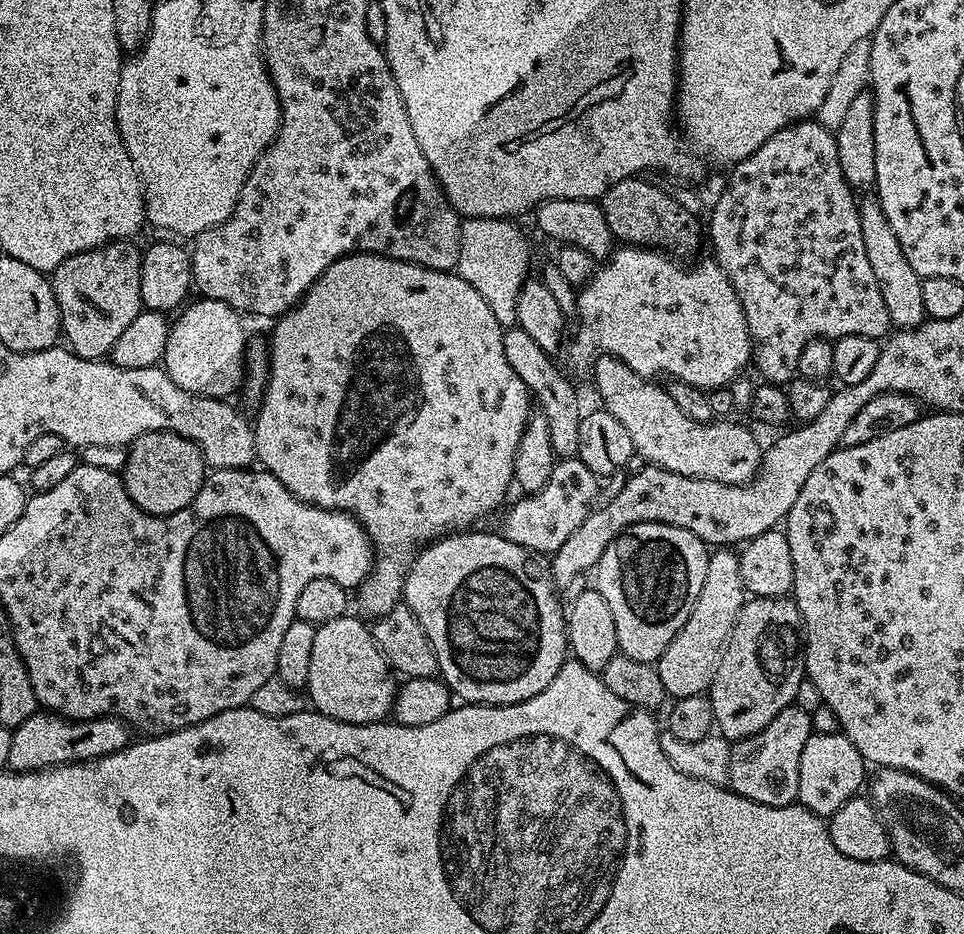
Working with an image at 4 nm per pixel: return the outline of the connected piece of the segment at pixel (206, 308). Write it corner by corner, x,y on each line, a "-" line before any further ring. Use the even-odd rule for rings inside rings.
194,300
181,307
178,312
180,317
171,321
162,367
174,382
174,386
182,386
182,390
190,390
199,396
232,398
235,392
241,391
246,375
246,349
249,337
244,336
244,324
240,321
243,320
241,313
221,300

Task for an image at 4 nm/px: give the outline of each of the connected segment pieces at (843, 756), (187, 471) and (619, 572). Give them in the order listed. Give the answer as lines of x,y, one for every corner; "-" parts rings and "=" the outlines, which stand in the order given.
843,732
834,734
812,733
812,737
802,746
802,762
798,766
798,800
815,816
827,818
844,805
851,796
857,795
865,787
864,768
866,762
862,754
846,738
=
144,432
126,452
122,479
133,502
151,516
169,516
192,503
204,484
204,455
194,442
173,432
=
654,522
630,526
606,546
594,569
594,588
602,594
602,598
606,598
606,606
610,606
610,614
614,614
616,646
623,655
638,658
638,662
647,664
655,664
660,659
674,634
678,634
686,618
690,618
694,602
698,602
702,582
706,582
709,555
704,541
690,534
690,530

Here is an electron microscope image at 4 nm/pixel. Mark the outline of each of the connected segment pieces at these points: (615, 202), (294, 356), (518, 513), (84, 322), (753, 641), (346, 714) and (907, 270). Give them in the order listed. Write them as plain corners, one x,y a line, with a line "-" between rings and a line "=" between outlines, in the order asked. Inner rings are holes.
631,176
622,182
614,182
614,186
610,186
610,190
606,190
600,195
598,203
606,218
606,226
610,226
613,237
625,245
663,250
676,258
695,257
697,255
695,252
700,248
700,232
702,236
701,217
686,209
679,199
675,200
670,193
663,192
658,185
651,184
650,181
644,179
648,178
=
354,252
333,262
314,282
314,286
310,286
303,300
279,317
275,324
268,353
268,383
258,404
260,413
256,420
254,416
256,460
264,463
261,464
263,471
274,474
274,478
278,478
278,482
282,482
282,486
286,486
286,490
302,502
319,508
333,508
335,512
351,512
360,521
372,539
376,555
372,573
358,589
360,604
364,607
365,617
382,617
401,603
404,579
408,577
408,567
412,565
417,549
437,538
475,525
472,524
475,520
482,519
487,512
505,503
504,495
514,484
512,471
516,447
533,411
533,397
526,382
514,374
514,366
506,362
506,354
502,354
505,329
500,327
498,318
494,318
490,306
486,306
486,298
482,298
482,294
478,294
478,290
474,290
474,286
470,286
470,282
463,280
455,271
435,272
421,264
392,260
374,252
=
560,458
552,468
542,490
521,495
517,504
507,505
502,534
510,542
537,554
554,554
586,522
586,518
601,503
601,477
595,476
579,458
=
113,240
101,248
66,258
51,273
54,298
60,311
60,330
67,347
76,356
102,360
122,338
126,326
138,318
140,303
140,258
142,252
128,240
=
757,596
755,598
745,599
744,605
740,607
738,618
732,627
732,633
728,635
728,642
724,645
724,654
720,657
720,665
716,668
716,676
712,679
710,689
710,699
712,701
712,719
719,735
723,736
729,742
745,740
747,736
758,734
765,728
770,721
778,715
783,708
789,707
795,701
798,694
798,686
806,679
804,671
804,630
800,618
800,612
796,608
795,600
791,598
781,598
779,596
=
349,614
342,618
334,618
334,622
326,622
317,627
314,634
314,650
310,650
310,674
306,685
306,693
312,699
311,707
324,716
341,720
347,724
379,724
384,716
393,711
398,687
394,669
384,657
384,651
372,637
372,629
363,619
355,620
=
861,199
858,207
866,258
870,262
870,270
874,270
874,282
878,282
878,290
882,290
882,302
886,302
889,321
900,330
916,328
926,319
922,306
922,277
916,273
914,266
910,266
906,254
902,254
902,246
898,246
898,237
894,235
890,222
886,222
880,201

